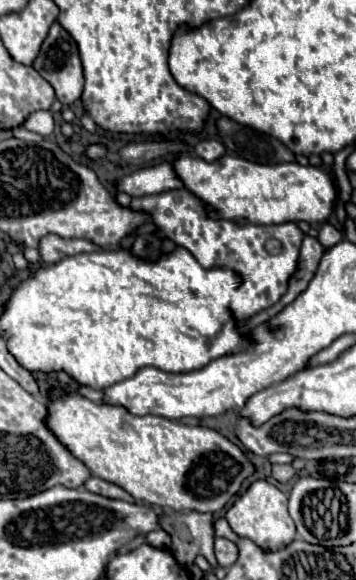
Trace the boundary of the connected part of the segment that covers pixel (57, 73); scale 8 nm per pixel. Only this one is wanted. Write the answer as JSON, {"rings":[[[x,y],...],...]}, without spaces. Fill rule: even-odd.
{"rings":[[[60,23],[50,27],[40,55],[34,61],[34,69],[54,87],[62,105],[72,105],[76,99],[80,99],[84,75],[78,45]]]}

